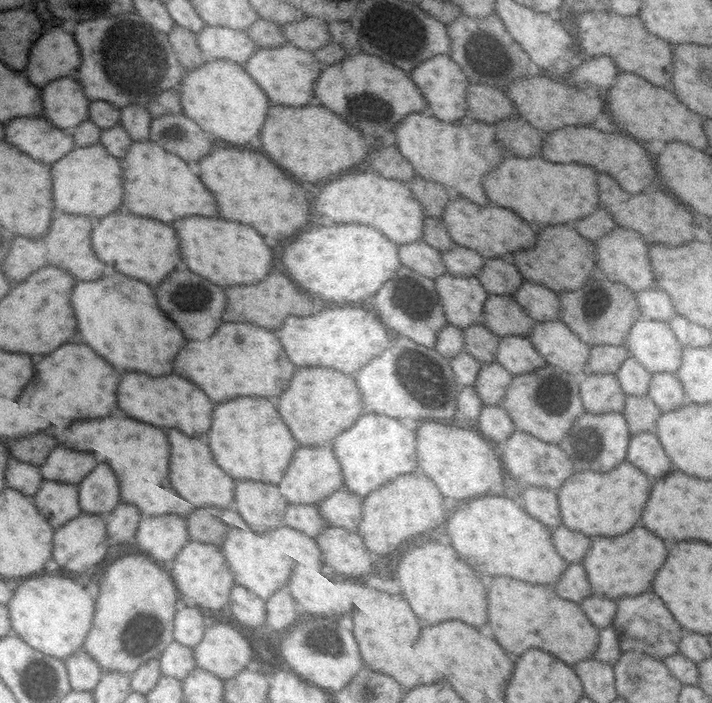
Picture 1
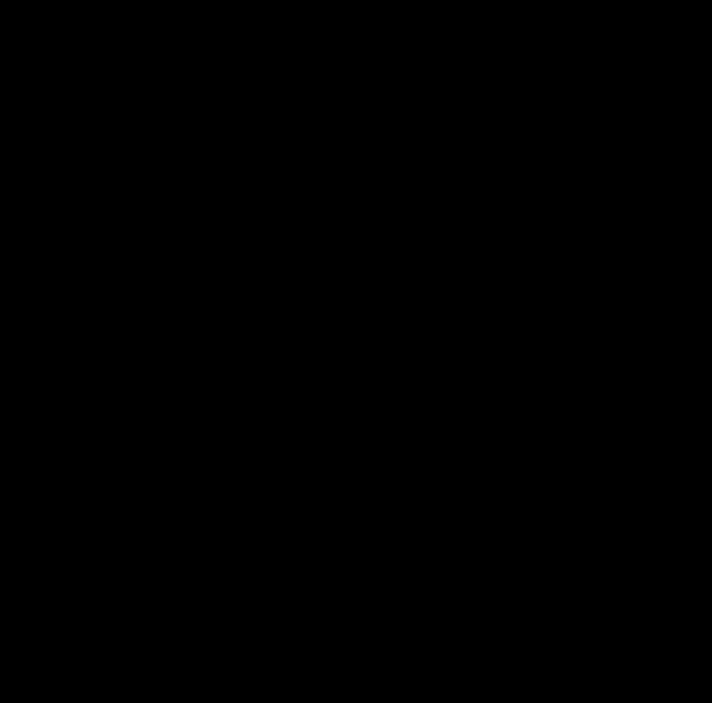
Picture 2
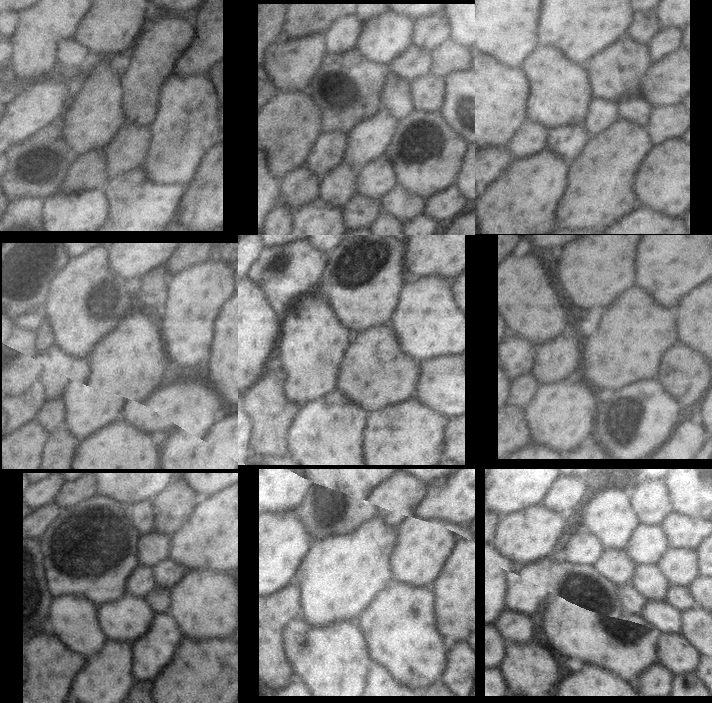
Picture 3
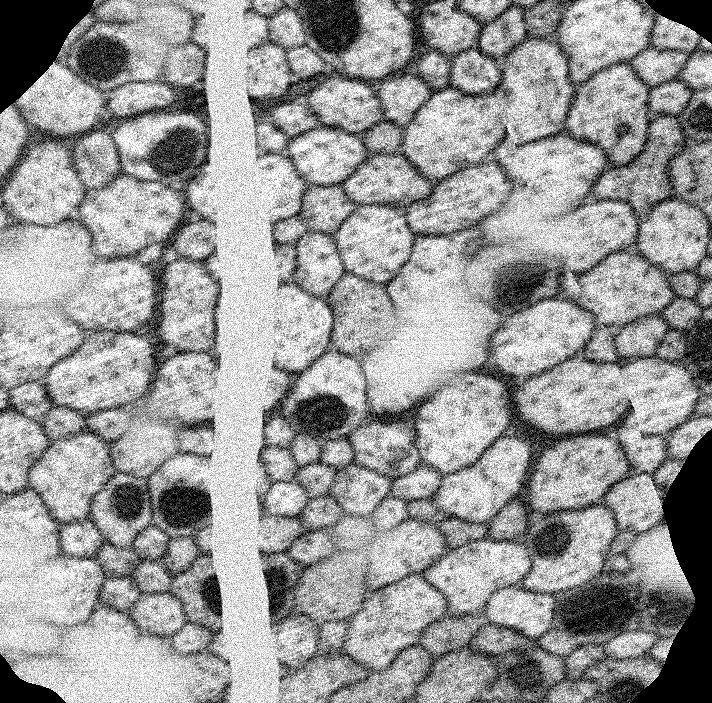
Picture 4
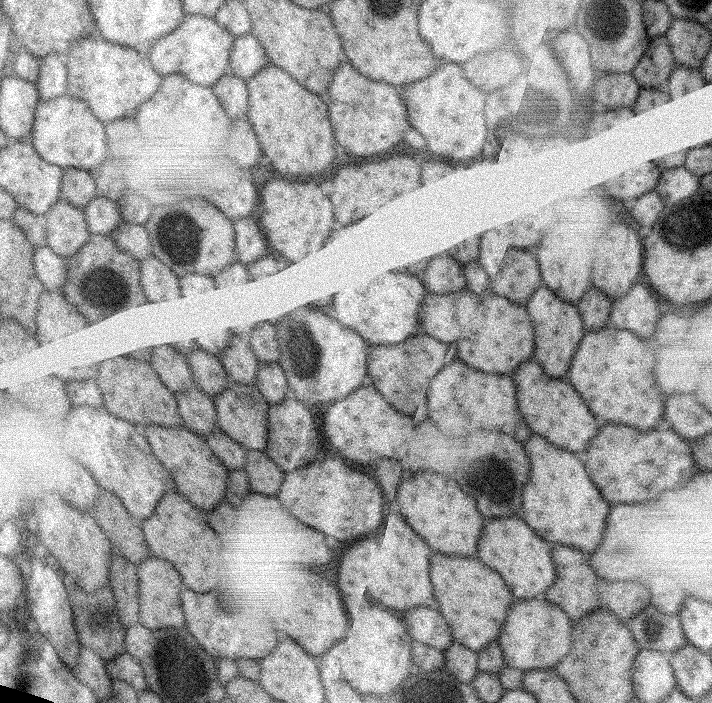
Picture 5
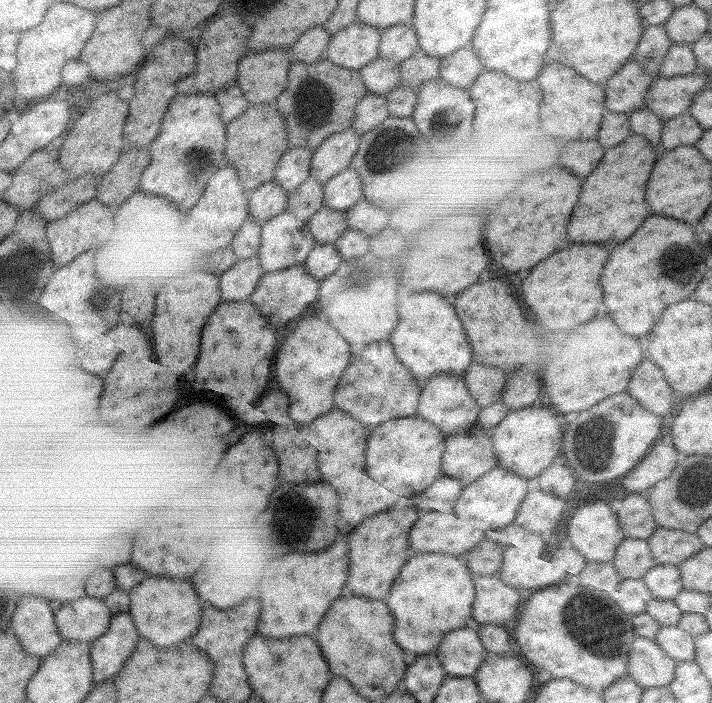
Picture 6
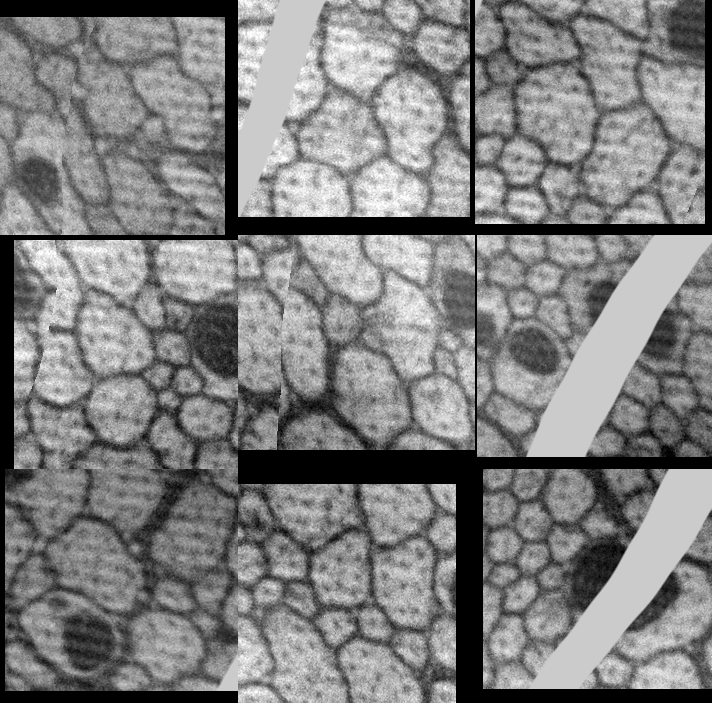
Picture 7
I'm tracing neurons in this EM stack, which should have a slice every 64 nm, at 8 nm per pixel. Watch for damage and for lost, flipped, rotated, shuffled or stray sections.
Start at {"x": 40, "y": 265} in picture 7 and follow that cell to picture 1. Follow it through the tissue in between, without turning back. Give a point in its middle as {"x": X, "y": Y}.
{"x": 225, "y": 252}

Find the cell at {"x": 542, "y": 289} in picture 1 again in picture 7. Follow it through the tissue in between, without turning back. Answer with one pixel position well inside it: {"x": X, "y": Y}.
{"x": 679, "y": 396}

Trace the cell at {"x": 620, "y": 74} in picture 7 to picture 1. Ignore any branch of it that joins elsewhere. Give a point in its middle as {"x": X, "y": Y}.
{"x": 170, "y": 401}

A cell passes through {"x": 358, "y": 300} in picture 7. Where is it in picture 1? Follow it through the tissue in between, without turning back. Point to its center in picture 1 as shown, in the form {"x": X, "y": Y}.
{"x": 458, "y": 154}

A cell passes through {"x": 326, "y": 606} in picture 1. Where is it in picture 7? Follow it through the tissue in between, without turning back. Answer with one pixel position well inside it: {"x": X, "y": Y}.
{"x": 169, "y": 646}

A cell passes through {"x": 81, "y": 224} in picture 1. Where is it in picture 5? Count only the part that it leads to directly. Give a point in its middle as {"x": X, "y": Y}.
{"x": 578, "y": 590}

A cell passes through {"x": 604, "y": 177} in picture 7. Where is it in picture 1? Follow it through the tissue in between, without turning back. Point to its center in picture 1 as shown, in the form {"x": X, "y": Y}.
{"x": 74, "y": 383}

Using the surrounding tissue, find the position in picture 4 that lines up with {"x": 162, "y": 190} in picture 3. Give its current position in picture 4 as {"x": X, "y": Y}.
{"x": 434, "y": 582}

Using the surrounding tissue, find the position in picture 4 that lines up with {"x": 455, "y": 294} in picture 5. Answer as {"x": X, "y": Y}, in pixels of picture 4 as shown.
{"x": 304, "y": 253}

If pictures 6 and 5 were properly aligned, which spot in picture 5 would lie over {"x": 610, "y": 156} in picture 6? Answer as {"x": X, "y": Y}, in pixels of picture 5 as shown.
{"x": 259, "y": 35}

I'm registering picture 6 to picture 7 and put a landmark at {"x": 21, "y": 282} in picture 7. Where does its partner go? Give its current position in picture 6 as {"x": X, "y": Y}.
{"x": 272, "y": 522}

